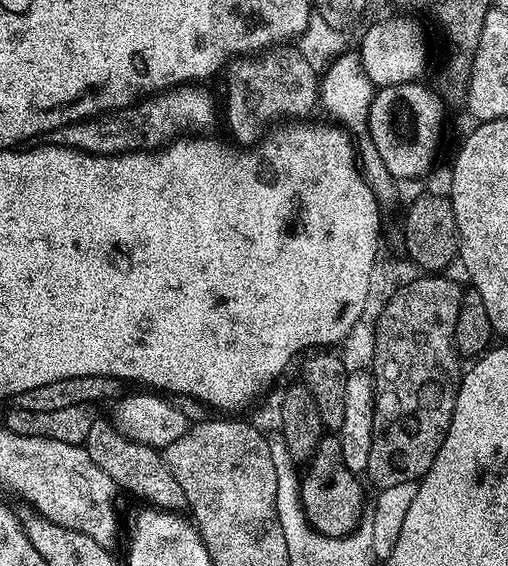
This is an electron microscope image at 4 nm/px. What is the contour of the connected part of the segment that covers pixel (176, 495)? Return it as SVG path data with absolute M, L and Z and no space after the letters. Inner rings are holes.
M97 418L94 426L90 426L90 434L84 439L83 447L87 448L93 462L123 491L125 488L134 492L146 499L144 501L165 510L185 507L186 494L182 494L182 486L178 486L178 478L174 478L174 470L170 470L165 462L161 449L132 440L120 432L111 419Z

